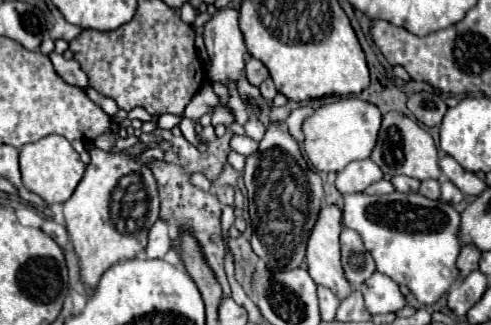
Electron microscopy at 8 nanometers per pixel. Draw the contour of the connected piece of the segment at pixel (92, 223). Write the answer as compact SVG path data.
M97 147L91 149L90 157L91 161L87 165L83 179L79 181L73 195L63 203L63 213L75 253L79 255L81 261L81 279L83 283L95 287L101 275L111 265L123 259L133 259L139 251L145 249L149 227L159 219L159 193L157 193L157 181L147 163L137 161L125 153L107 153Z

